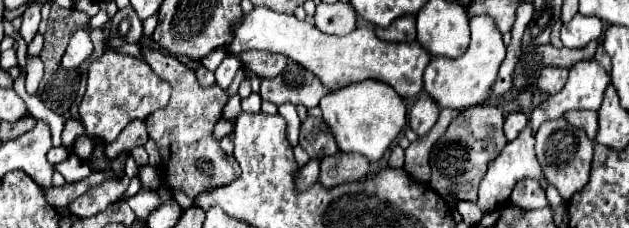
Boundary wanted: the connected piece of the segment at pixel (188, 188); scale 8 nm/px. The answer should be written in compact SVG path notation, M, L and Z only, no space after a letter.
M154 48L142 52L154 74L158 74L164 82L172 86L168 106L150 114L146 120L148 134L158 144L162 154L162 180L172 190L178 188L184 194L198 194L208 188L226 186L228 164L232 164L232 160L228 158L228 154L222 152L218 142L212 140L212 128L220 120L220 112L228 102L228 92L220 90L220 86L216 84L204 90L202 86L198 86L194 72L190 72L186 66L180 64L178 58L172 58L170 54L160 54L160 50Z

